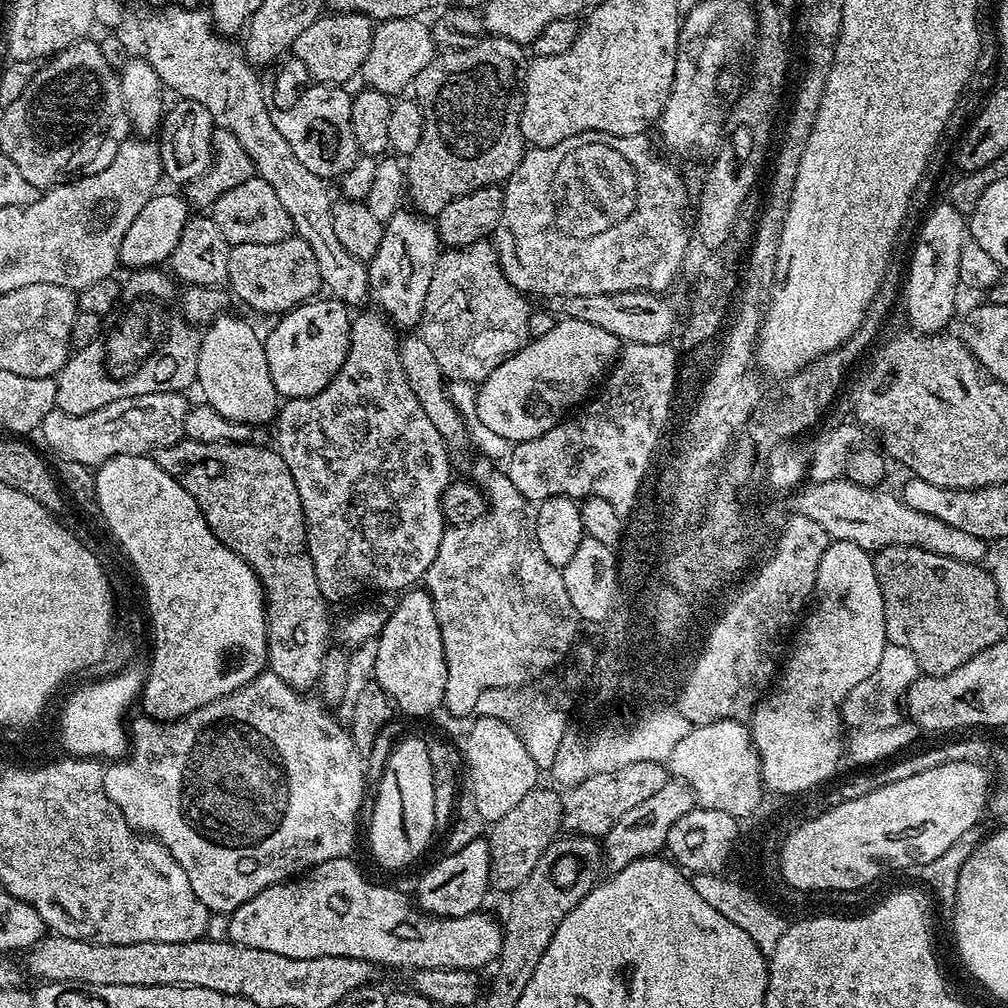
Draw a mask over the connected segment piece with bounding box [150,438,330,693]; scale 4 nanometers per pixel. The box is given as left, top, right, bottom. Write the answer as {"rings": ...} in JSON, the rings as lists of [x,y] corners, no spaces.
{"rings":[[[185,438],[177,444],[154,448],[150,455],[155,464],[162,466],[162,470],[166,470],[166,474],[170,474],[170,478],[174,478],[174,482],[178,482],[194,502],[198,502],[198,510],[202,510],[213,534],[260,577],[268,613],[268,668],[298,692],[307,693],[315,689],[323,674],[323,656],[330,647],[330,605],[318,586],[318,574],[314,574],[314,562],[308,553],[308,527],[304,521],[302,498],[298,498],[294,474],[290,474],[280,453],[272,446],[263,448],[260,442],[229,444],[194,442]]]}

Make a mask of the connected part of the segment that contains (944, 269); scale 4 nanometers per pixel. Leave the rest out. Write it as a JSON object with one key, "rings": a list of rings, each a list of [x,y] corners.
{"rings":[[[941,202],[932,213],[923,217],[918,228],[920,237],[912,252],[912,261],[906,264],[906,283],[902,288],[902,304],[908,311],[908,320],[920,334],[940,334],[956,312],[956,288],[960,284],[958,254],[966,243],[966,216],[953,204]]]}

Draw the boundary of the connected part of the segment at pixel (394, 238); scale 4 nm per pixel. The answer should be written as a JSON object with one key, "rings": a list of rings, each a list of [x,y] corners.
{"rings":[[[402,210],[394,214],[384,225],[378,254],[367,261],[367,291],[372,291],[376,304],[396,324],[412,330],[420,323],[424,312],[426,290],[430,290],[430,278],[434,278],[436,262],[440,259],[442,245],[435,223],[415,210]]]}

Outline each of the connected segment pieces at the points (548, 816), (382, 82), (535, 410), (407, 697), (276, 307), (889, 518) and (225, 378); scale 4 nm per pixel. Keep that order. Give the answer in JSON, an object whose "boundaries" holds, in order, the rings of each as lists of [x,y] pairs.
{"boundaries":[[[[537,786],[509,810],[502,818],[491,821],[486,832],[490,858],[492,859],[491,887],[504,894],[511,894],[530,876],[543,852],[553,840],[561,835],[564,823],[564,802],[561,793],[555,787]]],[[[415,16],[406,18],[394,18],[393,20],[381,20],[372,29],[372,41],[370,42],[370,54],[366,54],[366,62],[360,67],[359,75],[364,76],[363,83],[367,87],[378,90],[382,94],[395,97],[396,92],[400,92],[404,87],[411,85],[433,56],[437,55],[436,43],[432,41],[432,30],[427,23],[423,24],[423,19]]],[[[561,319],[554,330],[546,334],[546,338],[525,344],[522,351],[514,353],[509,360],[503,360],[482,381],[476,393],[475,419],[486,426],[486,430],[494,430],[494,434],[509,442],[538,438],[565,419],[577,407],[575,404],[579,402],[580,396],[587,394],[588,388],[594,387],[596,383],[599,385],[605,379],[621,351],[622,341],[610,330],[604,330],[602,326],[590,326],[590,322]]],[[[408,590],[397,600],[400,601],[397,602],[396,609],[388,612],[388,620],[376,637],[378,662],[374,682],[391,698],[399,711],[401,708],[408,716],[428,716],[436,707],[439,709],[443,705],[446,694],[446,650],[442,646],[434,602],[427,590]]],[[[295,234],[287,236],[282,242],[231,245],[226,284],[235,299],[237,296],[254,311],[265,312],[272,317],[291,312],[299,304],[313,299],[319,293],[316,291],[322,288],[314,250],[310,250],[304,239]]],[[[845,478],[824,483],[810,482],[799,491],[801,494],[796,502],[796,510],[799,515],[818,523],[829,539],[854,542],[870,554],[895,544],[905,544],[971,564],[983,561],[983,556],[989,555],[989,545],[982,538],[966,534],[966,530],[946,526],[946,522],[930,518],[930,514],[910,510],[910,506],[906,506],[899,495],[891,496],[882,491],[879,487],[856,485]]],[[[225,314],[207,325],[206,331],[200,336],[200,353],[198,354],[198,370],[196,378],[198,388],[204,391],[203,399],[218,414],[222,414],[228,420],[261,426],[271,425],[278,415],[278,393],[274,382],[270,378],[270,366],[266,366],[266,354],[264,353],[264,341],[244,320],[236,316]]]]}

